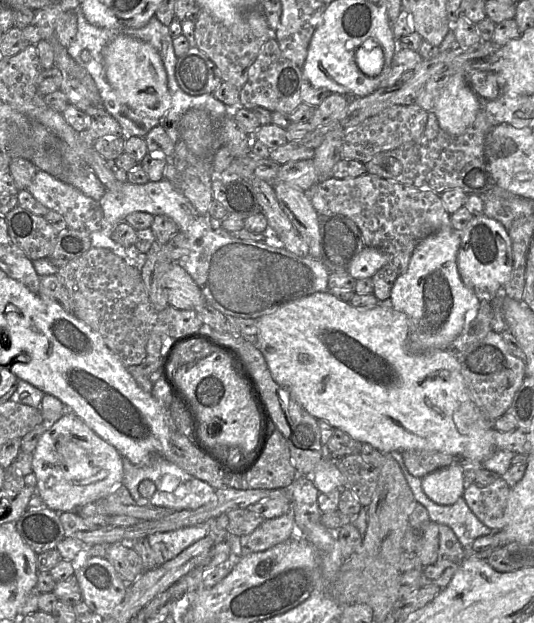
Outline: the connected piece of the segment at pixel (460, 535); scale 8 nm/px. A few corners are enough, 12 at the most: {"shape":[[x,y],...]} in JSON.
{"shape":[[398,463],[416,502],[430,520],[450,527],[464,548],[493,532],[470,510],[463,496],[440,505],[422,489],[422,478]]}

